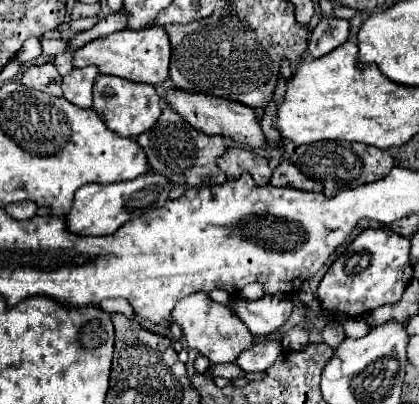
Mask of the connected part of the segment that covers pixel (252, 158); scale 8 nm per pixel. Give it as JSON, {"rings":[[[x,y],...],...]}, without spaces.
{"rings":[[[227,148],[223,156],[219,156],[217,164],[227,174],[229,180],[239,178],[245,170],[251,172],[257,186],[269,184],[269,178],[271,178],[271,168],[269,168],[267,158],[247,148]]]}

